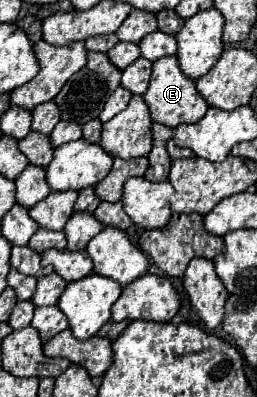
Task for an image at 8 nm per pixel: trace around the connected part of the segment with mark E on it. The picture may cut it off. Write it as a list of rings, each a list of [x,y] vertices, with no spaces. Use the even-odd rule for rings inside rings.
[[[166,56],[166,58],[160,58],[154,62],[150,88],[144,94],[144,100],[150,108],[152,120],[160,122],[164,126],[170,126],[170,128],[176,128],[182,122],[198,122],[200,118],[204,118],[204,114],[208,110],[204,96],[200,96],[196,90],[196,82],[190,76],[184,76],[184,72],[178,66],[176,56]]]

